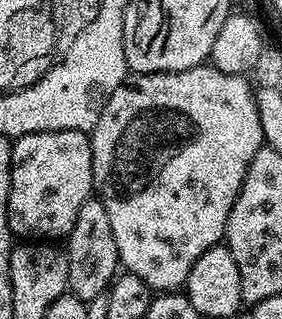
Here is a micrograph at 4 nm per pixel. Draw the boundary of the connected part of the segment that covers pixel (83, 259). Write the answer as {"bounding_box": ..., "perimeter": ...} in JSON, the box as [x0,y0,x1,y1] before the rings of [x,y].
{"bounding_box":[65,198,121,302],"perimeter":[[[98,198],[87,200],[81,210],[77,210],[77,222],[73,222],[73,230],[65,237],[65,251],[69,266],[67,286],[70,295],[88,302],[110,289],[121,265],[117,242],[113,242],[113,226],[109,226],[109,213]]]}

